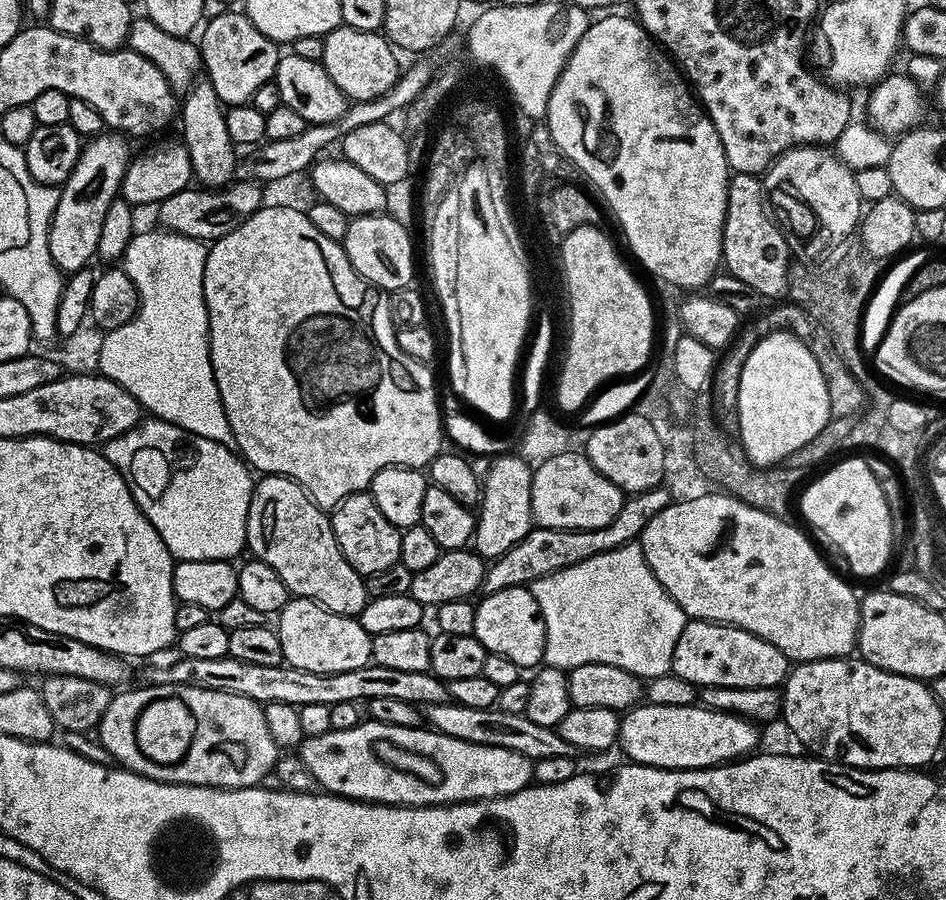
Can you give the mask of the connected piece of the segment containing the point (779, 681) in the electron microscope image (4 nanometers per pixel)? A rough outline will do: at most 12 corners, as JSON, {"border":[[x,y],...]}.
{"border":[[689,619],[672,672],[703,687],[783,685],[790,661],[730,624]]}

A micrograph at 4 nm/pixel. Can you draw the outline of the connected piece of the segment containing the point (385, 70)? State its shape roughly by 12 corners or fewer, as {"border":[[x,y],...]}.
{"border":[[341,26],[322,63],[349,101],[386,94],[402,71],[380,32]]}

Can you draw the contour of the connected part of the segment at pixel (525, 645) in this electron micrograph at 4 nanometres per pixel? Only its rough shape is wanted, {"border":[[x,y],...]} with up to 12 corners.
{"border":[[531,587],[489,592],[472,635],[521,670],[543,661]]}

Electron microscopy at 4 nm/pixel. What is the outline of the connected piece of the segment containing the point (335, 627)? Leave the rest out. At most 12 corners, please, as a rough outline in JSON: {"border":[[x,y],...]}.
{"border":[[314,600],[278,613],[283,663],[322,674],[367,668],[359,619]]}

